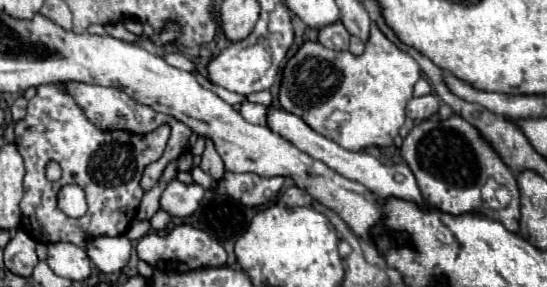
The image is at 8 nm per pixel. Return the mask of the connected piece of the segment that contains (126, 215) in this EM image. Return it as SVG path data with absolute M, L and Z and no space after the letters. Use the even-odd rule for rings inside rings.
M60 83L40 87L28 101L26 117L16 123L16 147L26 165L24 199L20 203L24 215L22 229L38 243L48 245L66 241L82 249L86 249L90 237L116 237L126 233L144 195L140 187L144 167L162 157L168 137L170 133L132 135L126 131L100 131L86 119L82 109L72 101ZM50 159L60 163L64 175L54 183L44 175L44 167ZM70 183L80 185L86 191L88 211L78 219L64 215L56 207L58 191Z

